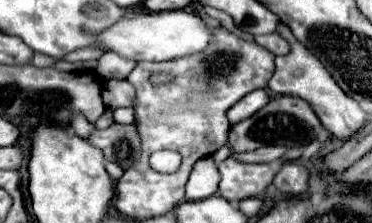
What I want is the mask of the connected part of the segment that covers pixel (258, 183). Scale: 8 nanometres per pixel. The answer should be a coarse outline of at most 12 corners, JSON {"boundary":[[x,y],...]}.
{"boundary":[[219,164],[219,194],[229,202],[259,196],[275,164]]}

